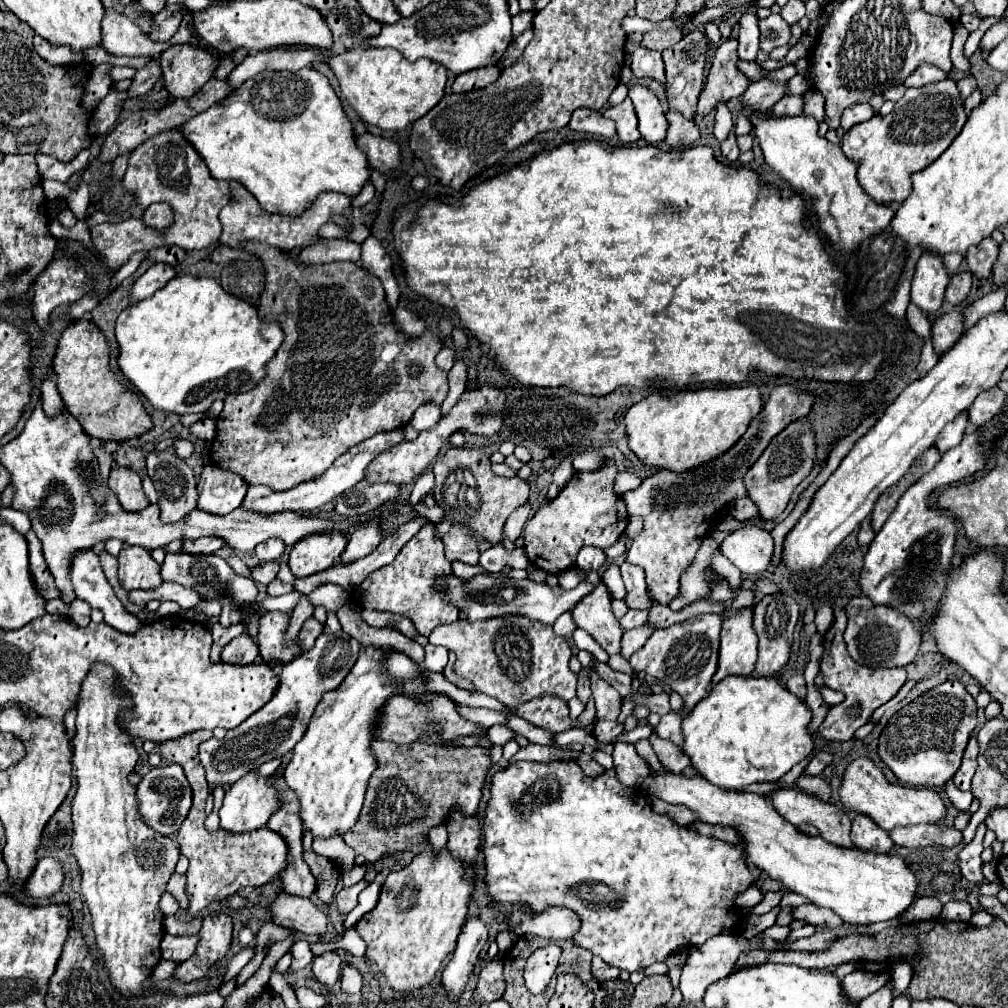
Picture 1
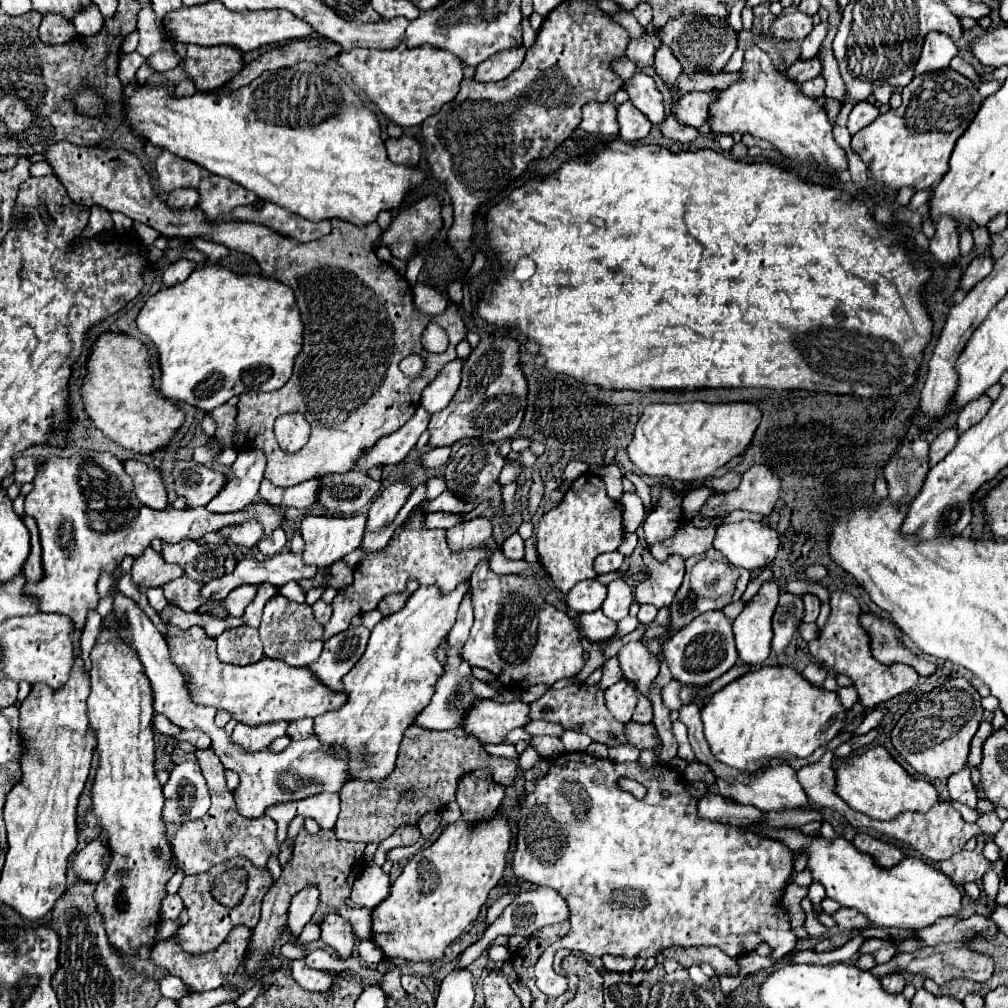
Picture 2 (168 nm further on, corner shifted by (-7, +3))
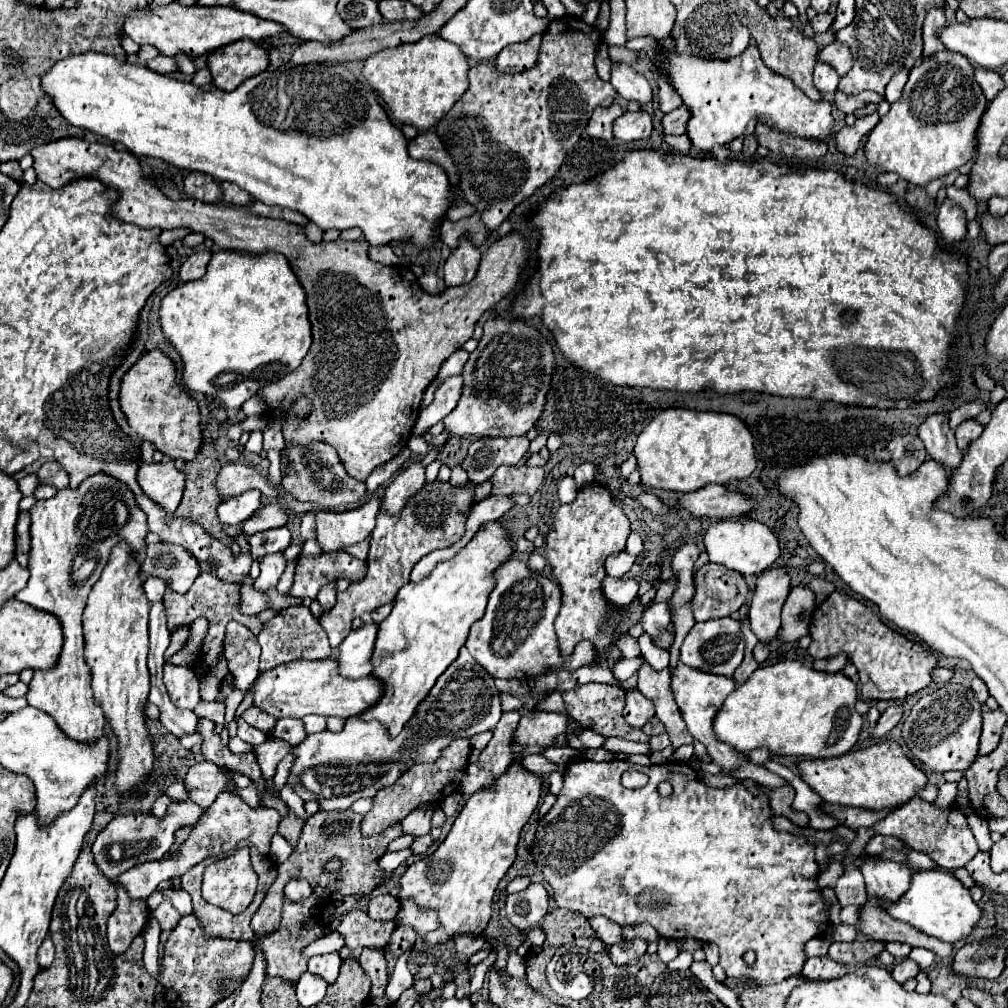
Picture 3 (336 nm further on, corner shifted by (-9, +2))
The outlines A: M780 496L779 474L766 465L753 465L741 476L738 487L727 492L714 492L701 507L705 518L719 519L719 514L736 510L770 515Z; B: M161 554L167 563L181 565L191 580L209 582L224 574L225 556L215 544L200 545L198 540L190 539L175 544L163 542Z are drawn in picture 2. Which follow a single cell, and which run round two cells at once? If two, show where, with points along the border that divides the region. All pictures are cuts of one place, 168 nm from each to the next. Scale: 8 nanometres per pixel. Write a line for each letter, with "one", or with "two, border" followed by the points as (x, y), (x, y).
A: one
B: one

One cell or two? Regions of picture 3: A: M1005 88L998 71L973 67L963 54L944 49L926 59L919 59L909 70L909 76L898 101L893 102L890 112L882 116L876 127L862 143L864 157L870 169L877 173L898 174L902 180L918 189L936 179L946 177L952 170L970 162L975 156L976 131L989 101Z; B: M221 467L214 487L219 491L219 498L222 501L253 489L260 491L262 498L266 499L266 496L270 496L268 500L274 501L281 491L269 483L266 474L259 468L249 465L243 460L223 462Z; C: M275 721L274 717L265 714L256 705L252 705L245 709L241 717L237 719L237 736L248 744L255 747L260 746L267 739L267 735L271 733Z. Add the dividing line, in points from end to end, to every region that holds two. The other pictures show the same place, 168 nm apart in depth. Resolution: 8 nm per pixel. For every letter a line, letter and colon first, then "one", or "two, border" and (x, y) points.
A: two, border (975, 67), (973, 69), (973, 78), (988, 101)
B: one
C: two, border (240, 717), (248, 724), (261, 729), (267, 734)

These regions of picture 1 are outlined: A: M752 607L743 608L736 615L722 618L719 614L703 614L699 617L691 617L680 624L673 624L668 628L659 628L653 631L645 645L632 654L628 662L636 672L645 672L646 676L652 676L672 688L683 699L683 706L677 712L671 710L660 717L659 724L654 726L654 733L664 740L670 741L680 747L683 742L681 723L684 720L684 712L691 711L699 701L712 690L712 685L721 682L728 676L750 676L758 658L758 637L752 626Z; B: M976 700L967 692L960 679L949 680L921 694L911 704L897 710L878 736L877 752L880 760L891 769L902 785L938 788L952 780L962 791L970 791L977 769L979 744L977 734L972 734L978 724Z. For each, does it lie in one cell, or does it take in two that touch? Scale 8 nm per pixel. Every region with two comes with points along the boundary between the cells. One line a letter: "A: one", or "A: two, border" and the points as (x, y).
A: two, border (722, 618), (717, 663), (710, 678), (711, 685)
B: two, border (972, 734), (966, 743), (960, 765), (952, 779)

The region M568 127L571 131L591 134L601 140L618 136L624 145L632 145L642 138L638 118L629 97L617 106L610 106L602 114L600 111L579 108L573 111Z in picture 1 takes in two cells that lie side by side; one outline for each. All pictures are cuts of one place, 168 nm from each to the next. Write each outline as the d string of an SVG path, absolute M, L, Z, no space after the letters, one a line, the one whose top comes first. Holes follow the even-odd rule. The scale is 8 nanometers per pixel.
M629 97L625 98L621 104L607 108L603 116L616 124L617 136L622 144L632 145L642 138L638 129L638 118Z
M579 108L573 111L568 127L571 131L594 135L595 138L607 140L617 136L616 124L605 118L600 111Z

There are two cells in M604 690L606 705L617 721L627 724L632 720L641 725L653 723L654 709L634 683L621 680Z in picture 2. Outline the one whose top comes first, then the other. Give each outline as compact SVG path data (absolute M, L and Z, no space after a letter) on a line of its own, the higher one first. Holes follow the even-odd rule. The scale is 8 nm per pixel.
M621 680L605 690L606 705L617 721L627 724L632 720L632 713L638 703L633 685Z
M630 683L630 685L633 685L636 696L638 697L638 703L636 703L635 711L632 713L632 721L635 723L641 723L641 725L646 724L652 724L653 723L653 712L654 709L652 708L652 705L640 691L638 691L638 688L634 685L634 683Z

